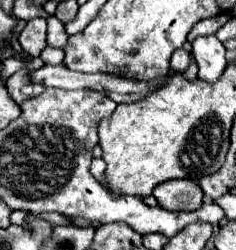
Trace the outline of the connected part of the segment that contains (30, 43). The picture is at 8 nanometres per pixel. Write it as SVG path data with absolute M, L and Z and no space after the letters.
M45 19L27 21L25 29L21 31L19 43L25 53L29 53L31 57L39 57L47 45L47 21Z

